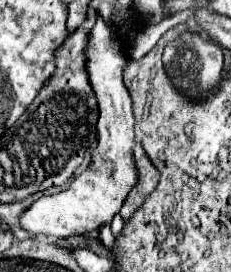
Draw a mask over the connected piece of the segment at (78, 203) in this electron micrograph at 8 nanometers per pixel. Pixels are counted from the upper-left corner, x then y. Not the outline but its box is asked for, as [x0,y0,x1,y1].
[21,22,139,238]

